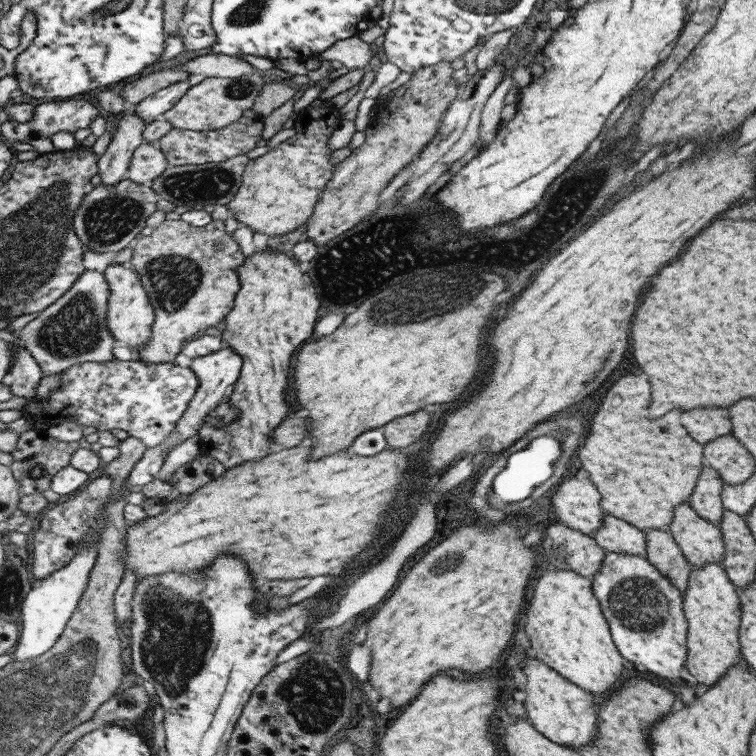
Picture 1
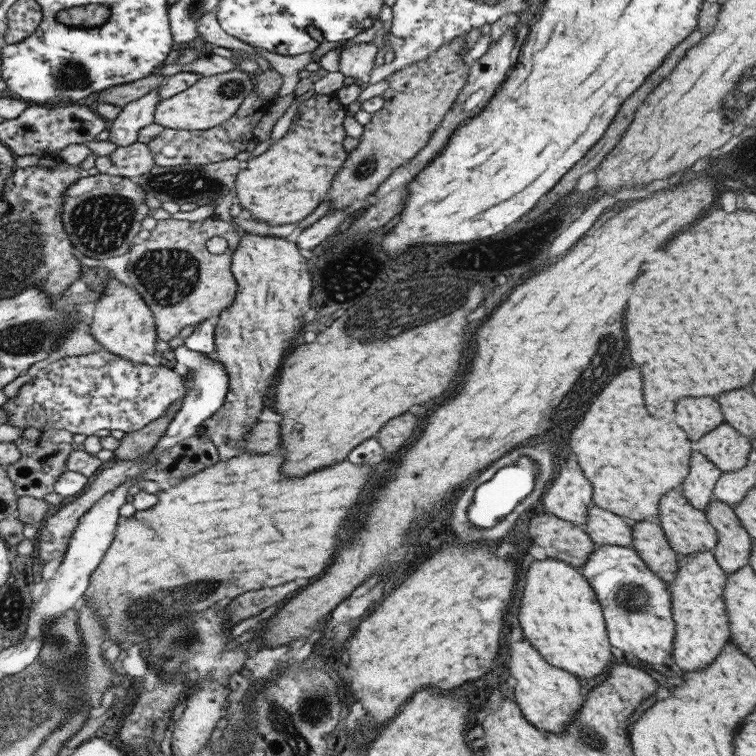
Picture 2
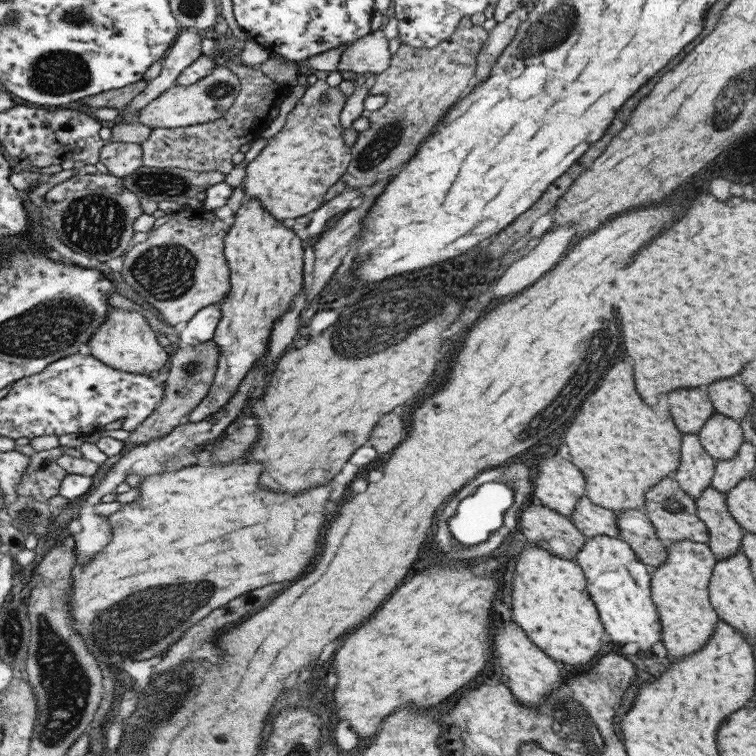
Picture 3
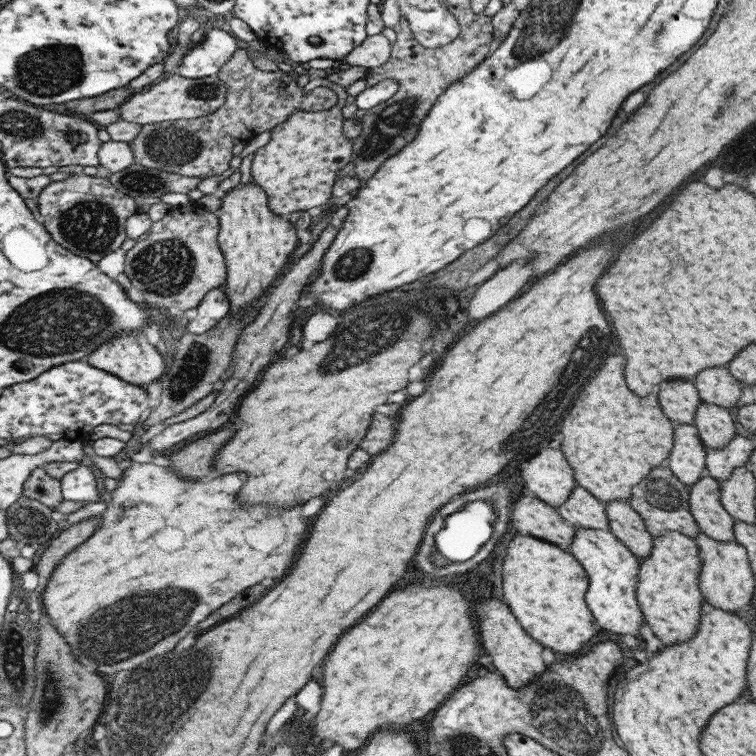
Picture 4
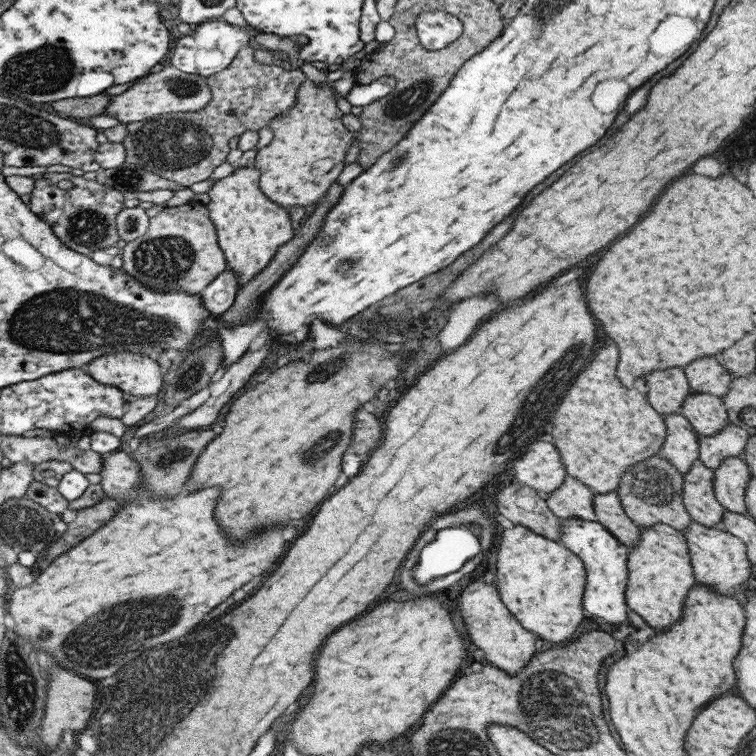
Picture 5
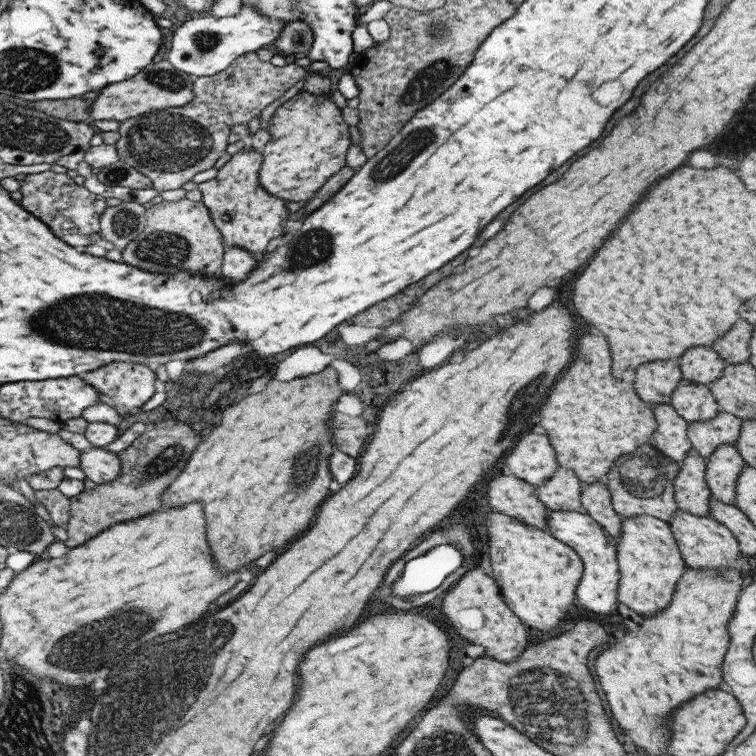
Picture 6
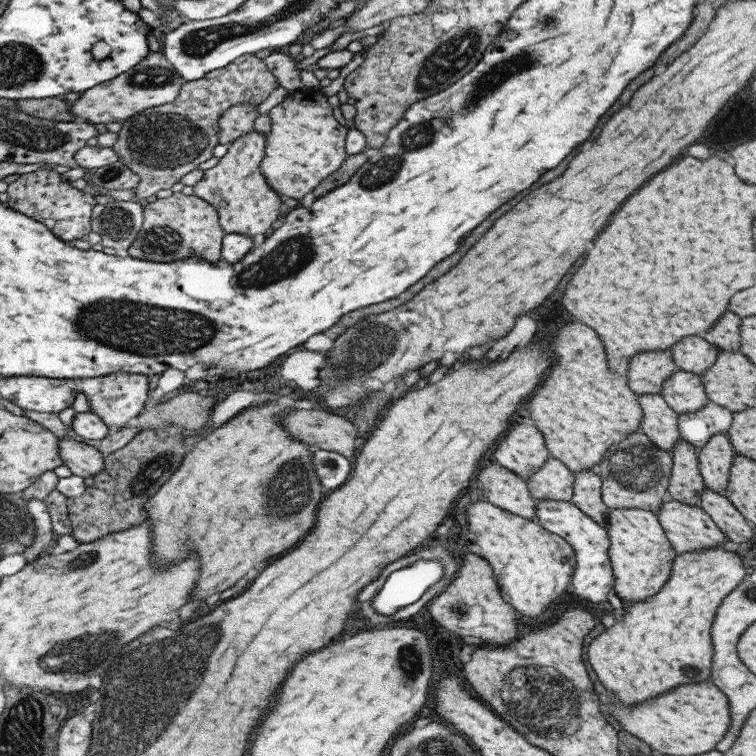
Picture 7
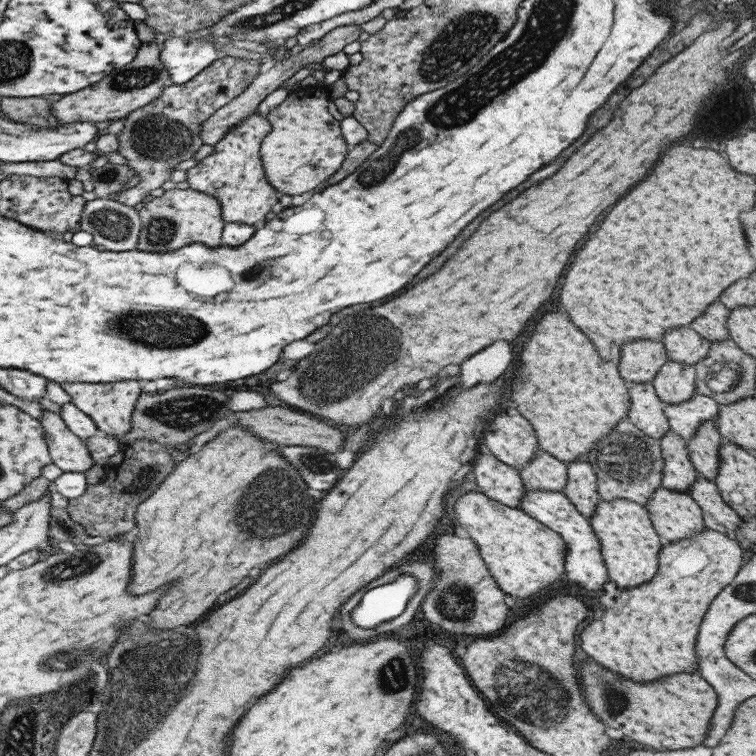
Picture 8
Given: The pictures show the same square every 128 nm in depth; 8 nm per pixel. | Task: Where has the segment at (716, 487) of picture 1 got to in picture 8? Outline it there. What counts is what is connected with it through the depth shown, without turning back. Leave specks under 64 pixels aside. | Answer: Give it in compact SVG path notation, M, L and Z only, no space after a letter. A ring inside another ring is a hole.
M627 384L629 393L629 412L627 420L643 434L659 439L667 430L667 417L663 415L664 402L655 394L652 384Z

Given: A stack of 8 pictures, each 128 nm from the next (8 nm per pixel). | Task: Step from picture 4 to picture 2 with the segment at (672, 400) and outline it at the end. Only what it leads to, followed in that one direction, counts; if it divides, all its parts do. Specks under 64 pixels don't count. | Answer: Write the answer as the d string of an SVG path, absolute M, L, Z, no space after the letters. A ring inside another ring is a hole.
M711 398L677 400L675 416L677 416L675 424L679 424L679 428L683 428L685 436L692 443L725 421L721 416L719 404Z

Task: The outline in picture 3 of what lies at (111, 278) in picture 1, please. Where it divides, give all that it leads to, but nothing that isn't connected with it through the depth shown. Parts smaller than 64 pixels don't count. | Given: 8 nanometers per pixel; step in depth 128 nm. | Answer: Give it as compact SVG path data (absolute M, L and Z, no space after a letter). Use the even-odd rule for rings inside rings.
M113 308L103 319L103 323L93 331L89 340L89 355L102 364L121 372L139 372L148 374L157 371L167 362L167 352L157 343L155 333L151 331L141 312Z

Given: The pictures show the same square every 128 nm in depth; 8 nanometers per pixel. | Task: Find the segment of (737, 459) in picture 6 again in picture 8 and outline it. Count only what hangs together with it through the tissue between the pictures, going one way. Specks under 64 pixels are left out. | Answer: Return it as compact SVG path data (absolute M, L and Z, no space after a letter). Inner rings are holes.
M705 420L699 424L697 432L686 442L689 460L696 472L713 481L717 476L717 466L719 466L719 444L723 441L718 433L714 421Z

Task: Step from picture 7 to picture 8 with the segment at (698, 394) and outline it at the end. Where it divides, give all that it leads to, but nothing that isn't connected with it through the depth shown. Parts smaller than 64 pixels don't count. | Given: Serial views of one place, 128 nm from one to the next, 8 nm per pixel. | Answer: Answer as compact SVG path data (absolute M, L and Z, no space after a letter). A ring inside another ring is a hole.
M667 360L651 380L659 400L666 404L687 402L695 394L694 366Z

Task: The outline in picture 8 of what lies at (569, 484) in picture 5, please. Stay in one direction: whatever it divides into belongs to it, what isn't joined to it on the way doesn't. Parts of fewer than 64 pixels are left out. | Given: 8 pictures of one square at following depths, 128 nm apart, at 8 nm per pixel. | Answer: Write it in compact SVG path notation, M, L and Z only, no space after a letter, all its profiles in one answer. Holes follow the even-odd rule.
M538 449L535 458L519 470L524 490L562 492L567 480L566 463Z

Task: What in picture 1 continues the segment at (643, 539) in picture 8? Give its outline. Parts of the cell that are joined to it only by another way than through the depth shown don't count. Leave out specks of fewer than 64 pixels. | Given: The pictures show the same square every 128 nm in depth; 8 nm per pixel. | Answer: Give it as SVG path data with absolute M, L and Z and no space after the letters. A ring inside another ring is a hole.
M705 564L705 566L693 567L689 572L687 588L681 593L683 597L683 615L687 619L687 664L685 668L689 674L703 686L713 686L723 674L744 661L739 647L739 607L738 590L727 578L724 569L718 564Z

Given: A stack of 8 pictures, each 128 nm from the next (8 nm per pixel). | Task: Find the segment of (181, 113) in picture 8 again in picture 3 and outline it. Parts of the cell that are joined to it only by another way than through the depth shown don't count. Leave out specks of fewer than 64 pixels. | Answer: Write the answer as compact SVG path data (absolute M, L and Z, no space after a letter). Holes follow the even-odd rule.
M227 60L223 68L239 77L241 90L227 108L227 112L211 122L181 126L179 128L153 128L139 147L143 166L155 168L183 168L205 172L217 170L226 175L233 167L231 156L239 150L241 144L251 144L260 137L268 124L277 116L280 102L288 95L289 88L275 84L257 67L235 64Z

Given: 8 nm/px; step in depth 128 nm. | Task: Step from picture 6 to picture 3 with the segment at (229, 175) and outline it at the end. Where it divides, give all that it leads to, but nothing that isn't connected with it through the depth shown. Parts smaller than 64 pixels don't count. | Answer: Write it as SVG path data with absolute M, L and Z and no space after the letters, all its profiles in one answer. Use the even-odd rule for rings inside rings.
M245 198L234 212L234 219L223 242L230 290L219 303L221 316L211 338L219 348L217 366L208 393L186 415L189 423L209 417L234 396L243 376L266 356L273 322L287 311L303 286L304 243L289 228L289 223L274 220L255 198Z

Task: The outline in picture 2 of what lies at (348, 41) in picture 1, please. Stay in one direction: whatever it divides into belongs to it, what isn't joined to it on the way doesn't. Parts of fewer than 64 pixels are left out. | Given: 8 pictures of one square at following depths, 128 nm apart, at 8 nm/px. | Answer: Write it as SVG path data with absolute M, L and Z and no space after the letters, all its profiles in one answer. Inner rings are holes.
M370 43L347 45L339 51L338 71L360 82L369 80L377 47ZM255 48L255 54L265 58L271 65L271 68L281 74L283 84L280 86L278 96L285 96L293 93L293 88L297 84L297 73L300 69L305 69L311 60L311 53L303 53L295 56L281 56L273 52L265 52L261 48Z

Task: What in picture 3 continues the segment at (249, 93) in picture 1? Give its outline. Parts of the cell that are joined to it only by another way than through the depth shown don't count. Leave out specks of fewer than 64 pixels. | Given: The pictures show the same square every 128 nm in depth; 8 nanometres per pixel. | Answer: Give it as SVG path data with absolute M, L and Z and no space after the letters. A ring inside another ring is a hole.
M223 67L213 68L207 76L189 84L189 86L174 84L165 92L161 92L155 100L147 102L147 106L137 114L137 122L152 129L205 124L205 122L221 118L227 112L227 108L233 104L239 90L241 90L241 83L239 83L239 77L235 73Z

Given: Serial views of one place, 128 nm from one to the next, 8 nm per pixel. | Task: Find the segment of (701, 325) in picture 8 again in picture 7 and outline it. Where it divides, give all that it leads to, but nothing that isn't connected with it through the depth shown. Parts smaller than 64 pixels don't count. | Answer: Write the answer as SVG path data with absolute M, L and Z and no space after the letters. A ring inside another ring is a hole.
M725 312L713 324L713 328L707 330L707 334L705 334L703 340L711 342L718 350L735 353L739 351L739 324L741 324L741 320L735 314Z

